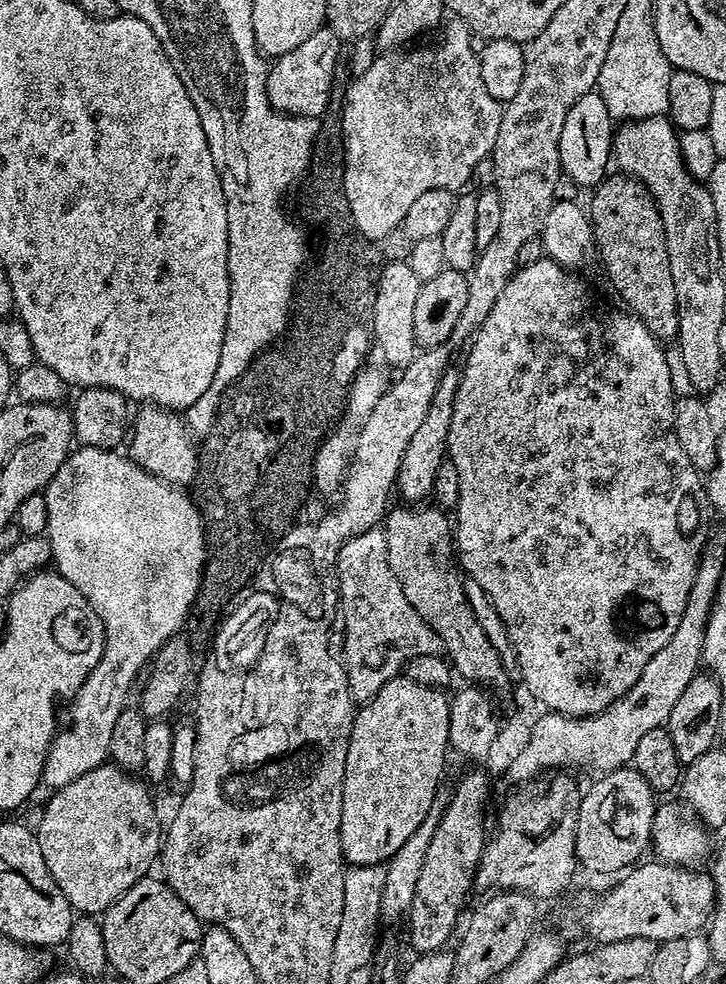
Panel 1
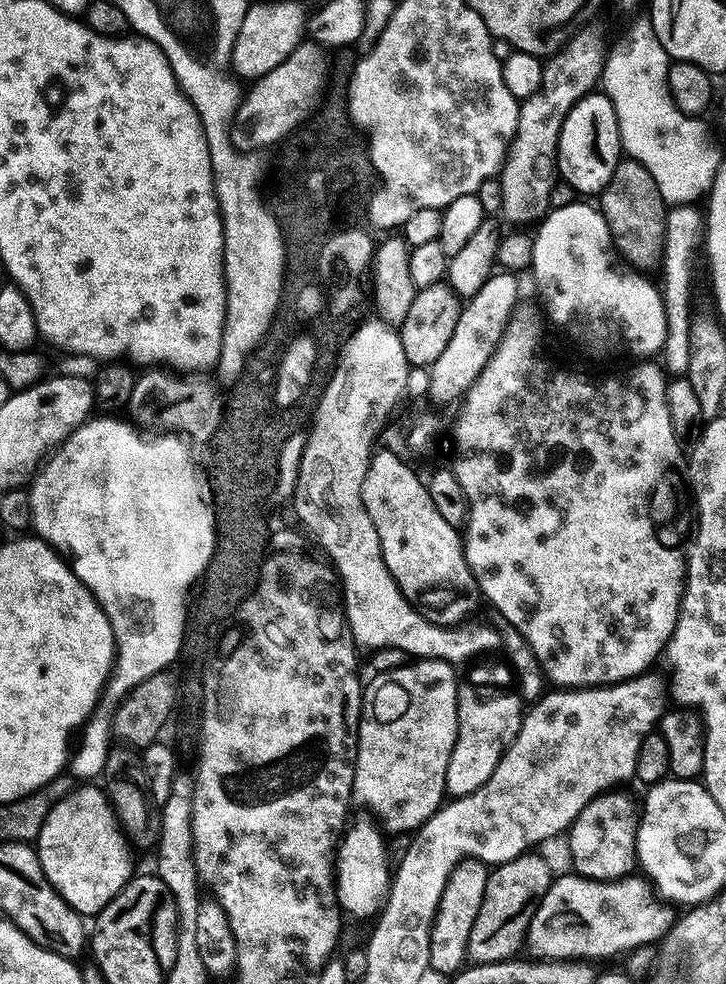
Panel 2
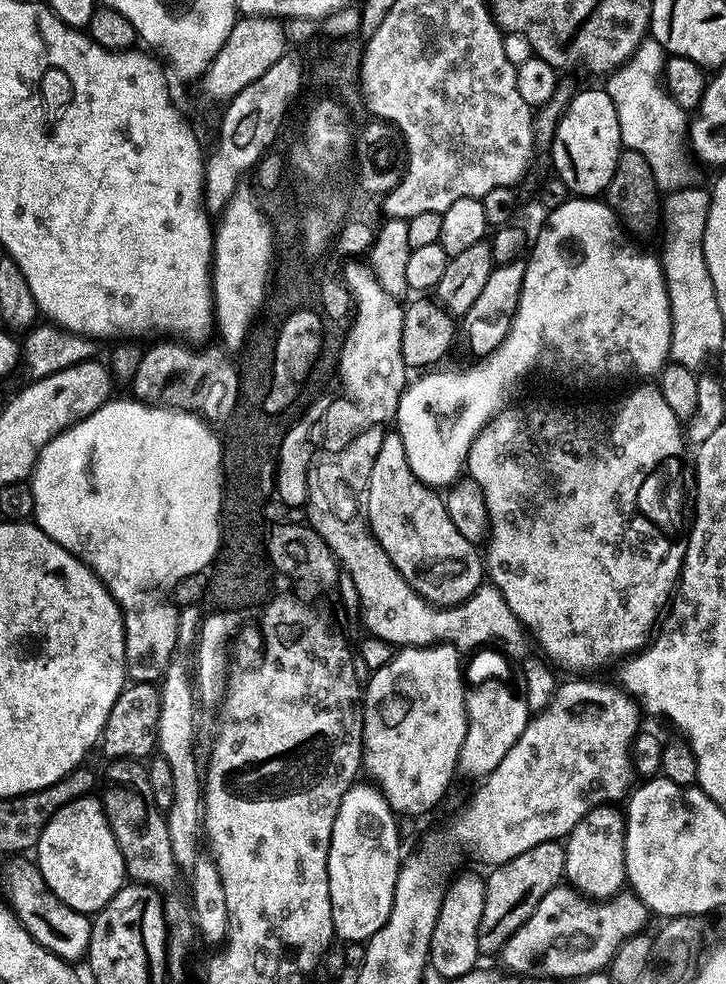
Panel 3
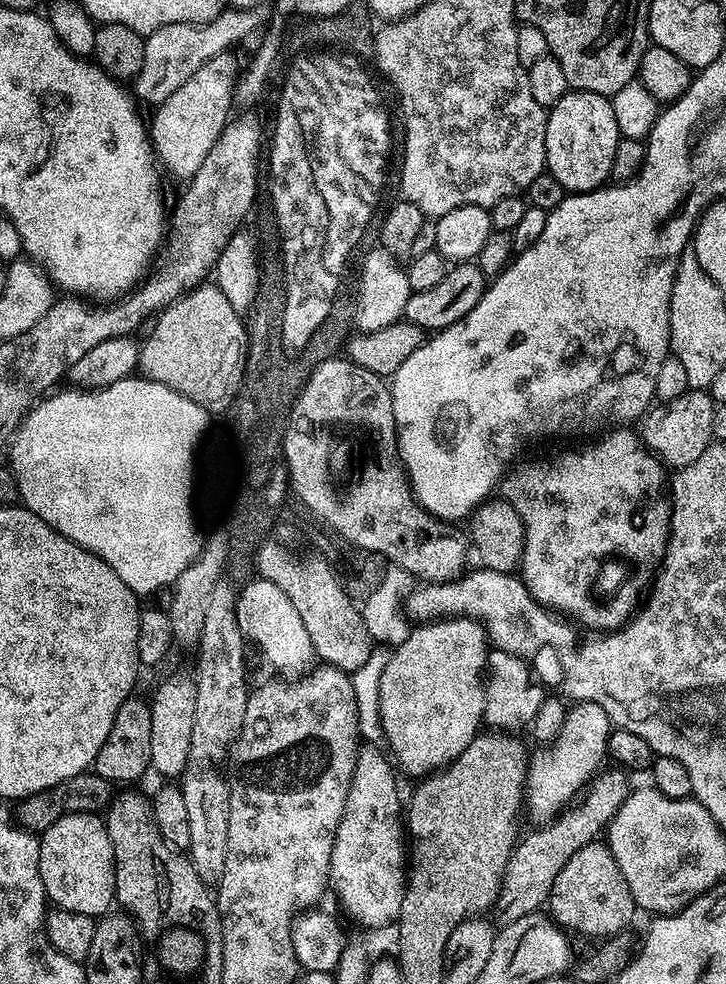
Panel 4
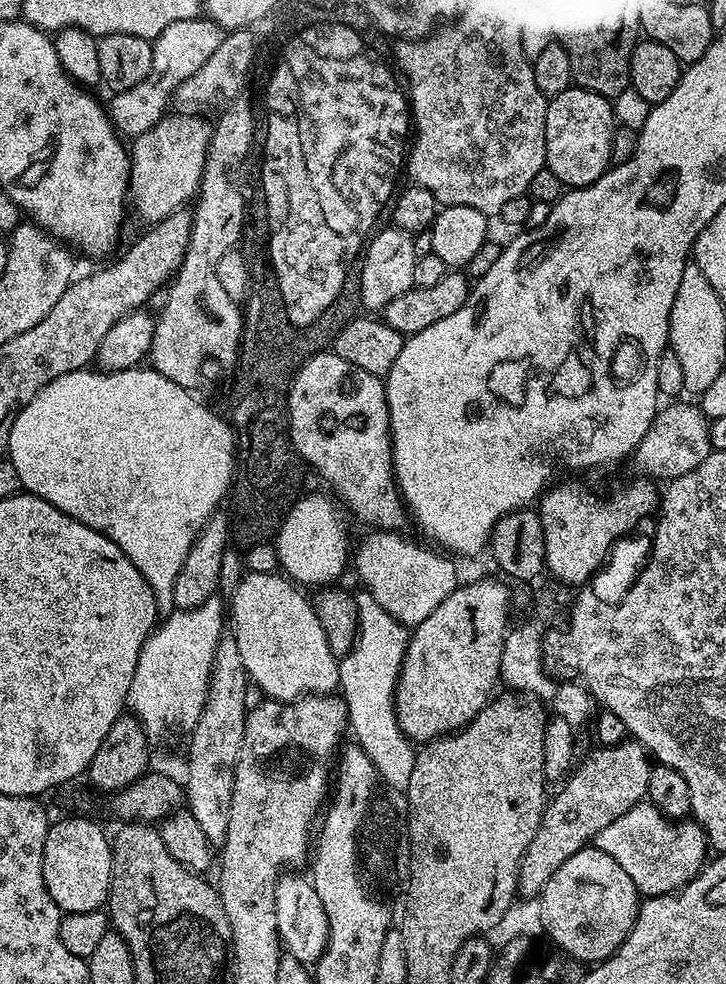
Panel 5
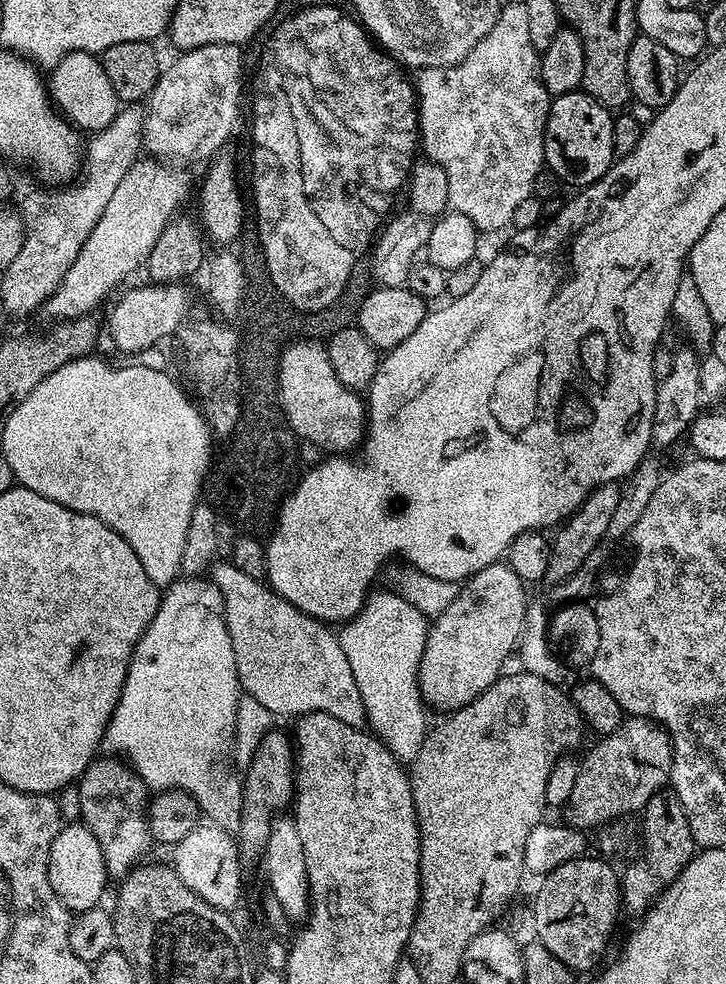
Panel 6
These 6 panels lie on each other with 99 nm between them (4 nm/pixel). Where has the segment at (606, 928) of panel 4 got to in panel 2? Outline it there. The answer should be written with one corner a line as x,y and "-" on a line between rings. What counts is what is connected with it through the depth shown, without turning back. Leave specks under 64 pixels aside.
609,790
602,796
596,796
593,800
588,803
583,810
578,814
578,818
572,827
568,829
566,833
566,839
568,839
568,852
572,855
572,864
574,867
575,875
585,876
587,880
622,880
625,876
629,875
637,867
637,857
636,857
636,832
638,823
638,804
631,800
626,793
620,792
624,790

